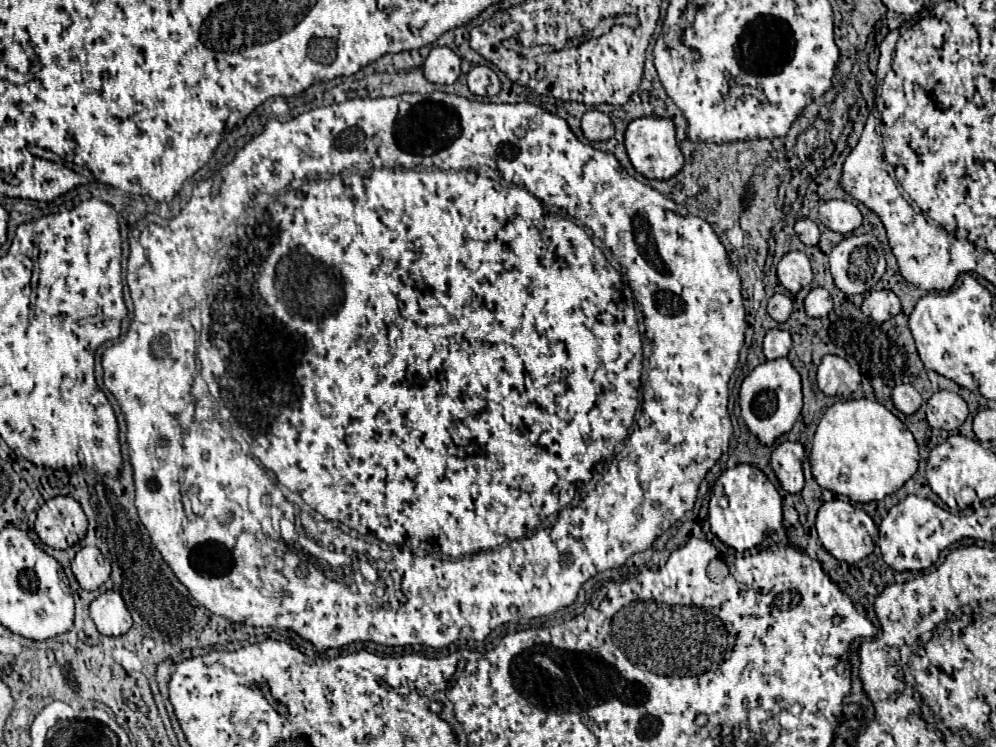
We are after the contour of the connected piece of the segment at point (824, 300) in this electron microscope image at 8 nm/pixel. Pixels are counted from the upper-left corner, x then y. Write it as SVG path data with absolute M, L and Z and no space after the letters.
M824 288L810 290L810 294L804 300L804 308L806 308L806 314L810 318L824 318L824 316L828 316L828 312L832 310L832 298L830 298L828 290L824 290Z

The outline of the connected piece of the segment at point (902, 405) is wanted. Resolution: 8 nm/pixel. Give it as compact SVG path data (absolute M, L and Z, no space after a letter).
M900 384L892 390L892 402L894 402L896 410L910 416L922 406L922 396L914 390L912 384Z

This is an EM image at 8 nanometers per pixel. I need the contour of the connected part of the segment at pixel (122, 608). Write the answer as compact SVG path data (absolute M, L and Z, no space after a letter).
M114 590L100 594L90 604L90 616L102 636L120 636L126 634L132 626L132 616L122 596Z

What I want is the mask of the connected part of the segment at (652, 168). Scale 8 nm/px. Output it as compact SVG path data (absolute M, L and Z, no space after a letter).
M638 118L638 120L632 120L626 128L624 144L626 144L626 152L630 156L632 166L644 178L668 180L674 174L678 174L680 168L684 166L684 158L680 154L676 138L674 138L674 124L668 118Z

